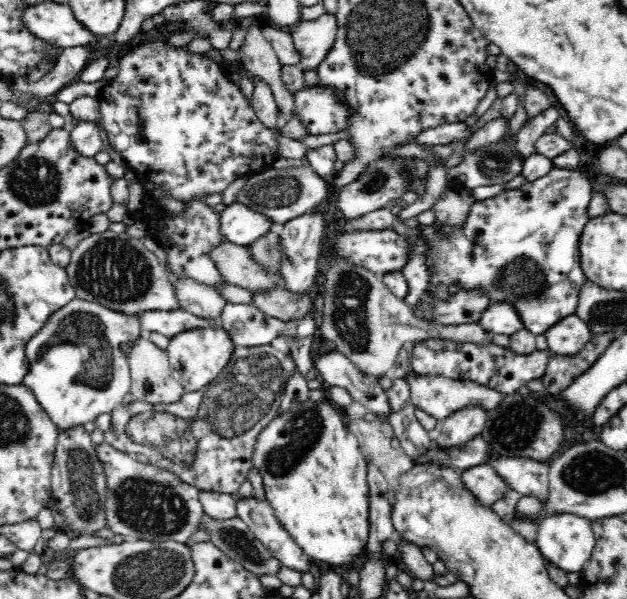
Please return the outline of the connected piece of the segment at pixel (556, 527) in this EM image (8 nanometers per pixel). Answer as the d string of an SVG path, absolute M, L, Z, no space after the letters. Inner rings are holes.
M565 512L545 517L540 522L538 533L536 533L536 546L544 559L550 560L566 573L579 572L584 567L584 563L590 559L591 551L596 545L596 536L591 521L580 515Z

